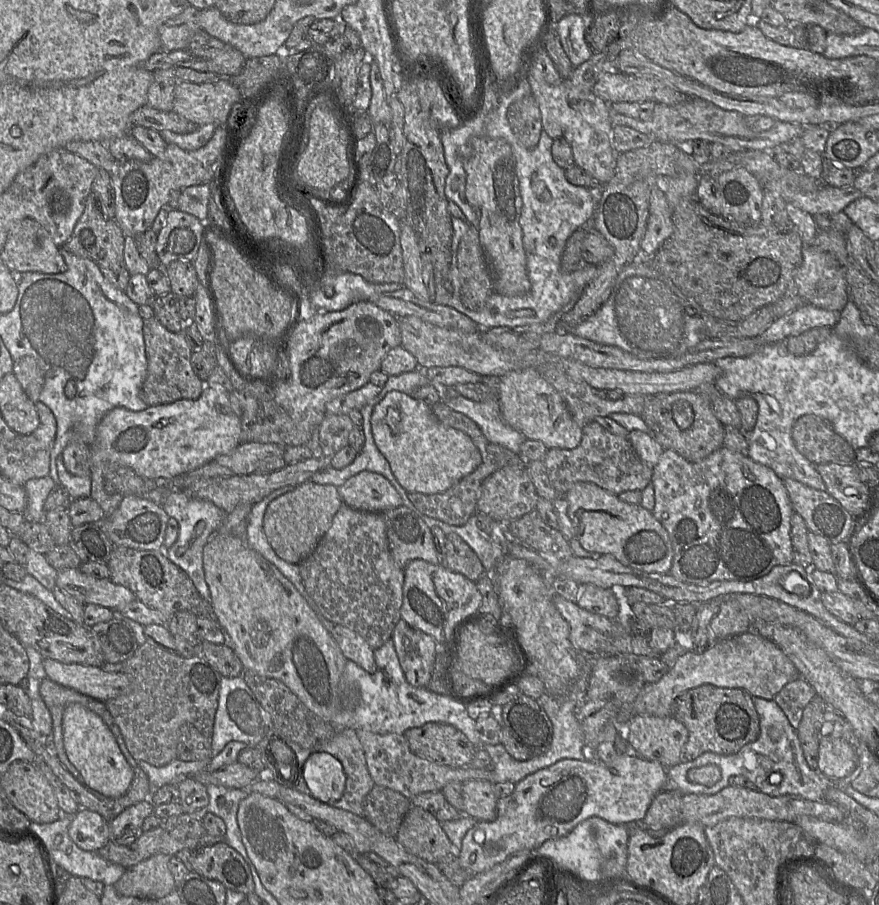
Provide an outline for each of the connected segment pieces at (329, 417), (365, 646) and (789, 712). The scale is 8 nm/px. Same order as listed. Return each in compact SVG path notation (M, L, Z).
M327 414L319 426L319 440L323 454L333 457L338 451L349 445L349 434L354 428L349 415Z
M336 624L331 634L348 660L369 673L377 670L374 649L359 634L341 624Z
M799 678L785 685L774 697L774 701L787 716L791 726L797 731L804 708L815 696L817 695L813 687Z

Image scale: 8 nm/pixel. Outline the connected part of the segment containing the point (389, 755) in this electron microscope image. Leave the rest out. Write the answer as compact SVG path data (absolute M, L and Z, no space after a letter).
M365 729L356 730L362 745L366 766L375 785L399 792L409 800L426 792L438 792L450 782L489 780L491 771L473 768L470 765L452 768L420 758L410 750L404 734L378 734Z

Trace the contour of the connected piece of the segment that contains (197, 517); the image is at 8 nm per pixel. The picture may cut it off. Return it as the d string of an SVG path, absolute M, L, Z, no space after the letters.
M162 491L162 497L165 498L162 508L169 517L174 518L178 522L179 534L172 547L167 548L163 544L159 550L161 554L187 574L200 596L211 603L210 591L204 576L202 551L205 544L222 525L228 513L210 501L192 497L183 491Z

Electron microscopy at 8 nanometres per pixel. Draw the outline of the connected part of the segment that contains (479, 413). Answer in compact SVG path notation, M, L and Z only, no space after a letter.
M483 376L482 383L489 386L496 397L484 402L475 402L463 397L461 394L455 398L447 398L447 386L442 383L431 381L439 396L451 409L462 413L473 420L483 435L491 443L500 445L520 455L520 447L526 438L508 425L502 418L498 402L498 384L501 377Z

